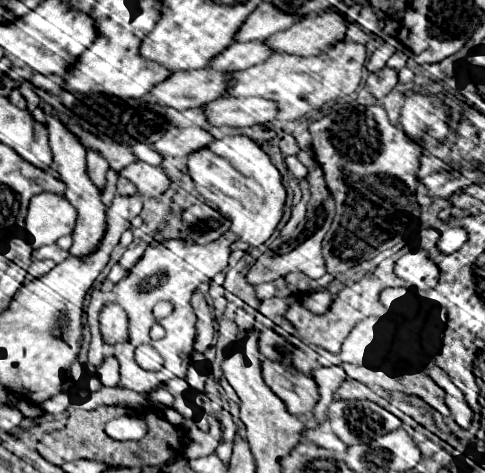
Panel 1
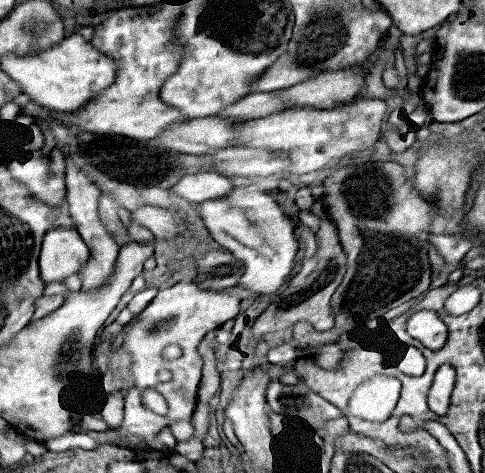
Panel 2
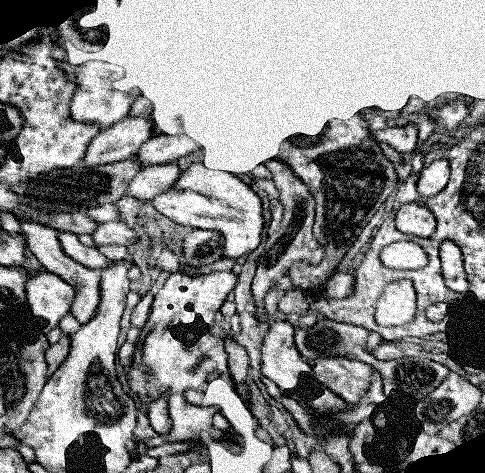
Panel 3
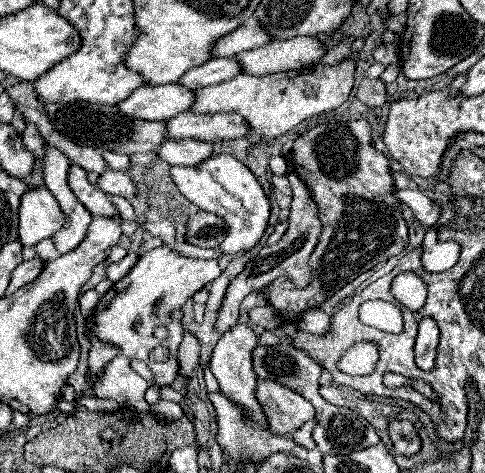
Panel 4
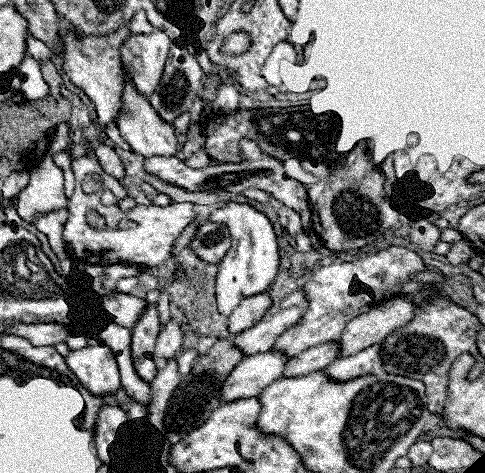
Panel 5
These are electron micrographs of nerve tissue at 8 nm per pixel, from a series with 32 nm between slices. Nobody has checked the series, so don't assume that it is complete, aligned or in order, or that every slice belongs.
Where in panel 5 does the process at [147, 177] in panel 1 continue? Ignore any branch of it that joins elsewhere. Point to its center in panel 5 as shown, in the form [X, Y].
[169, 340]

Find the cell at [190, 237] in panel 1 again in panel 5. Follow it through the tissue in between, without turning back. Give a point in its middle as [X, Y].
[211, 241]

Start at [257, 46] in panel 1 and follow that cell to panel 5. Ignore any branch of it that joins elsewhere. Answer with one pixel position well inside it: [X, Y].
[318, 357]

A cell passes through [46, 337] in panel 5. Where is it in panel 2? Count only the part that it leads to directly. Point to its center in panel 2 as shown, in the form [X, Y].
[48, 305]

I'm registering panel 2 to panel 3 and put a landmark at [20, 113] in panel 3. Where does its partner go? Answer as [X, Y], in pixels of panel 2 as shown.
[112, 70]

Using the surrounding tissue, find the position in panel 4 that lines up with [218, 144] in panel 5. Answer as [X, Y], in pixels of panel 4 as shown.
[280, 297]

